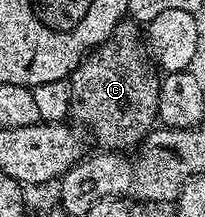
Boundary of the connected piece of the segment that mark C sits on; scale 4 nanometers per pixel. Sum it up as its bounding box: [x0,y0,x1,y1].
[68,17,162,152]

